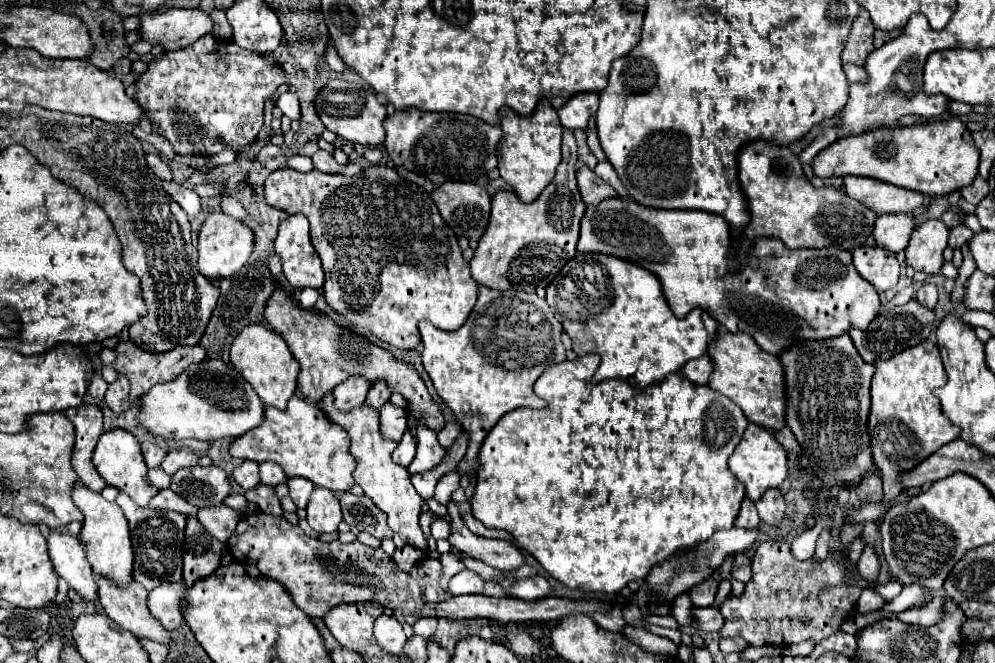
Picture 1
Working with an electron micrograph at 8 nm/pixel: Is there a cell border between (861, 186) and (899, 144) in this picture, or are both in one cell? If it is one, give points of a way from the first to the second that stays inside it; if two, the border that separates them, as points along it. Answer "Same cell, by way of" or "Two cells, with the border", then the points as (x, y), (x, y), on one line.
Two cells, with the border (844, 178), (846, 175), (871, 177), (878, 181), (904, 187), (904, 189), (919, 191), (927, 199)

